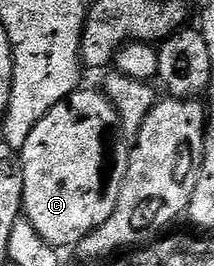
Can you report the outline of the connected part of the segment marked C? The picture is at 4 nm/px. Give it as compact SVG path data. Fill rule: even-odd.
M82 87L76 92L72 92L66 100L61 100L48 114L39 122L39 126L35 126L35 130L31 130L31 134L27 137L27 142L19 150L19 163L22 167L23 174L23 216L24 219L31 222L31 226L35 226L35 230L39 230L39 234L53 248L64 250L72 246L80 245L83 238L87 238L87 234L91 234L99 226L103 226L103 222L107 222L107 218L111 218L111 214L115 210L115 206L119 202L119 194L123 190L123 182L125 175L129 169L129 153L131 151L130 141L127 139L126 133L121 127L121 116L117 113L117 107L113 101L105 95L104 91L93 88Z

